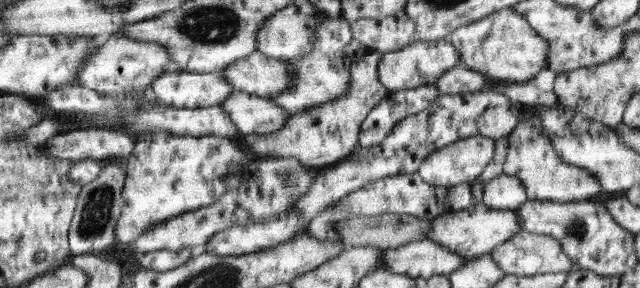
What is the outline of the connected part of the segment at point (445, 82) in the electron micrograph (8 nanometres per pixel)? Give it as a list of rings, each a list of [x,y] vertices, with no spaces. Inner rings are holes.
[[[455,66],[453,69],[446,71],[434,83],[440,95],[462,94],[465,92],[479,92],[485,89],[489,79],[483,73],[473,71],[471,68]]]

